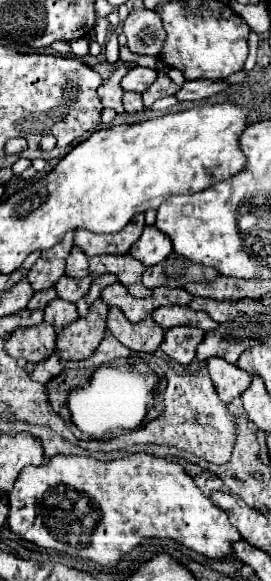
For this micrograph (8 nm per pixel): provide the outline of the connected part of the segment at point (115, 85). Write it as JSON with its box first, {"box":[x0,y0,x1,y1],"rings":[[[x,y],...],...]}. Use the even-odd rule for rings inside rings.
{"box":[98,66,126,114],"rings":[[[126,66],[123,69],[116,70],[116,72],[114,72],[110,78],[106,78],[104,84],[100,84],[100,88],[98,88],[98,98],[102,100],[102,106],[104,106],[104,108],[112,108],[112,110],[116,110],[118,114],[124,112],[124,108],[122,108],[122,94],[124,94],[124,90],[120,88],[120,81],[126,72]]]}

